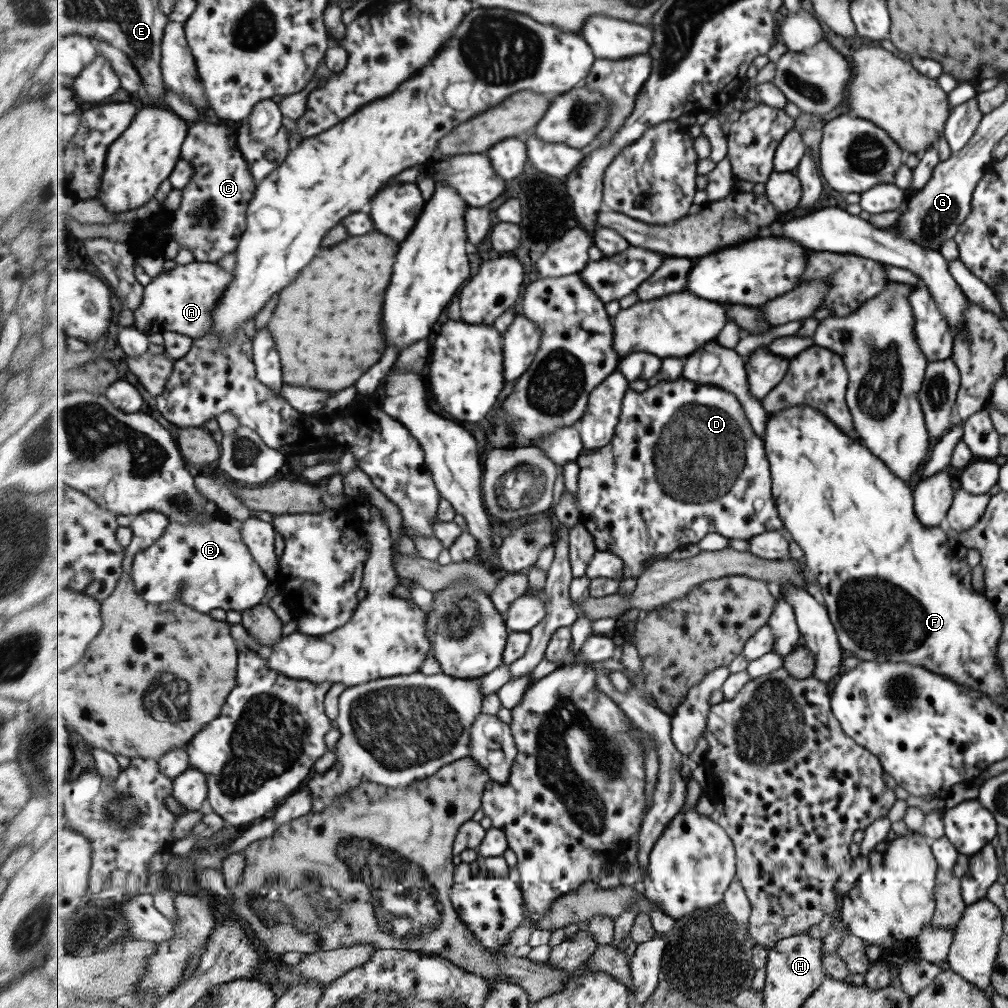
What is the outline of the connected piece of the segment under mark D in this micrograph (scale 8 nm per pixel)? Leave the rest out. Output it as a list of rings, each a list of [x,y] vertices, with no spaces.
[[[681,376],[674,381],[659,379],[656,385],[643,392],[637,392],[634,388],[630,388],[626,392],[620,421],[616,426],[611,443],[595,450],[583,450],[576,462],[580,468],[577,494],[578,504],[584,516],[582,523],[590,529],[597,549],[612,552],[623,559],[625,579],[639,579],[646,570],[645,562],[647,560],[651,560],[651,558],[667,559],[669,554],[675,552],[680,546],[685,544],[697,545],[708,534],[717,533],[725,536],[725,538],[750,541],[756,536],[777,530],[782,536],[791,538],[774,496],[773,472],[770,469],[770,458],[767,456],[765,442],[757,432],[754,432],[750,417],[738,396],[727,389],[719,388],[717,385],[698,383]]]

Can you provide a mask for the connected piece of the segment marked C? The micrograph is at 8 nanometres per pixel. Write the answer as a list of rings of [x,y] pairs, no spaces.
[[[204,121],[192,124],[186,142],[182,146],[182,158],[193,165],[195,174],[193,174],[191,184],[182,190],[180,207],[170,214],[161,212],[140,221],[135,233],[142,233],[156,239],[160,225],[162,225],[162,228],[165,229],[162,231],[160,239],[175,241],[179,246],[187,247],[194,254],[195,260],[199,262],[219,262],[223,256],[238,250],[243,233],[245,233],[247,209],[251,200],[257,196],[258,182],[251,174],[250,164],[238,144],[237,130],[233,130],[231,126],[224,125],[222,122]]]

